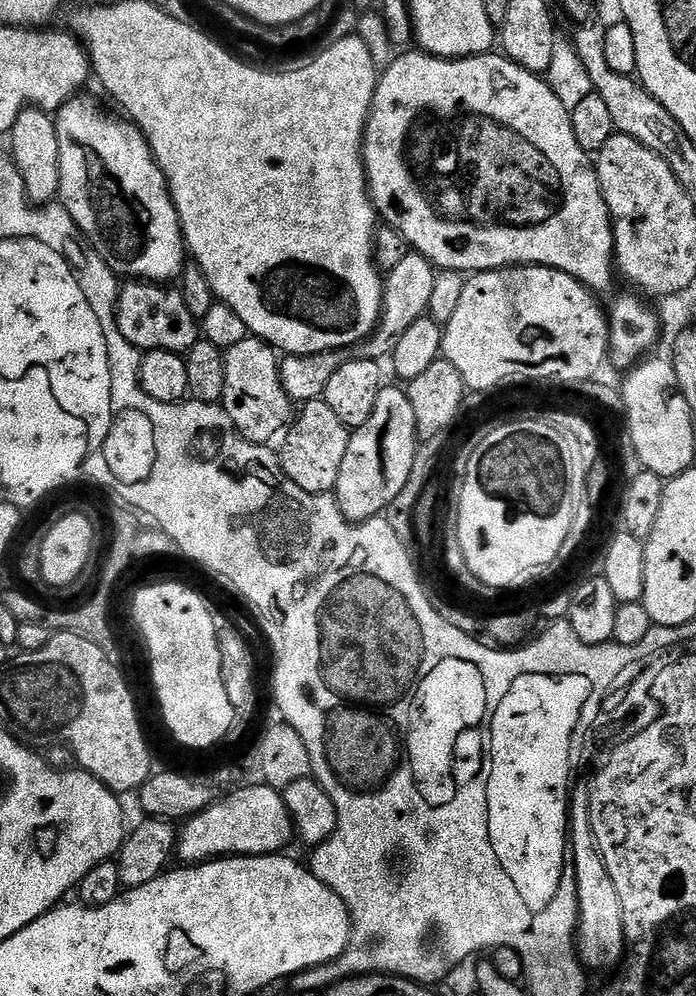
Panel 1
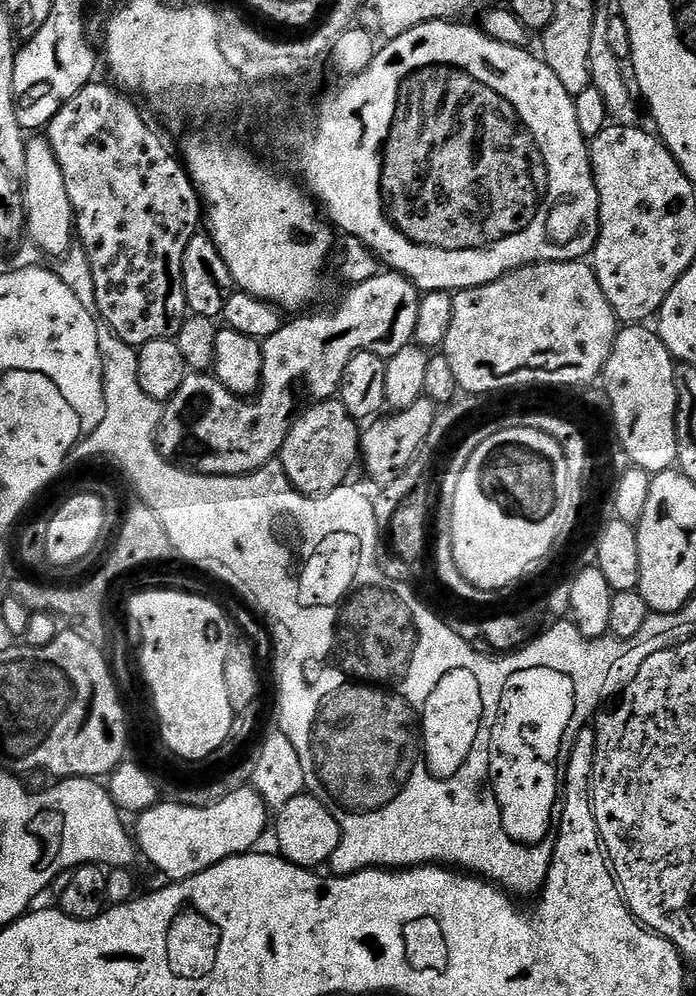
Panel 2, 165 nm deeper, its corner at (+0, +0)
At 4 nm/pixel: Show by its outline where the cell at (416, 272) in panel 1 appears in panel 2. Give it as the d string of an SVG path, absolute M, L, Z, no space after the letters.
M384 270L381 271L379 276L370 278L370 282L351 285L347 291L348 293L345 294L344 301L333 312L320 312L317 316L308 316L312 314L297 315L295 318L285 322L278 330L278 334L274 334L269 340L263 341L264 365L262 366L262 378L260 379L261 386L259 392L255 393L254 398L236 396L226 386L222 386L222 382L216 379L215 375L188 375L182 382L182 386L178 386L178 394L174 394L174 398L170 398L163 405L160 413L160 425L156 428L156 446L160 449L162 455L164 455L164 459L173 461L185 469L195 470L197 473L205 476L245 476L248 472L258 470L263 464L269 464L270 461L279 457L280 448L284 445L286 434L290 430L293 420L300 415L303 409L307 408L309 404L319 404L321 400L333 399L339 393L344 371L355 352L373 352L387 358L398 354L398 350L402 350L406 345L413 343L414 326L418 324L418 306L420 305L422 295L420 289L415 284L410 283L399 272Z

